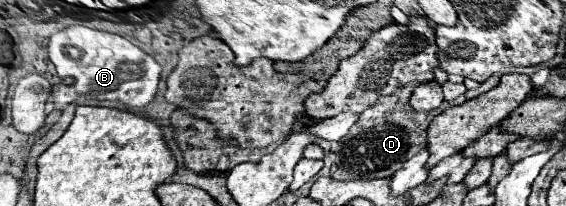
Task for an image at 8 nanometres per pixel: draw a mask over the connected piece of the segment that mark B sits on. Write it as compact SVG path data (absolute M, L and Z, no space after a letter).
M71 25L51 35L49 57L57 69L57 75L61 77L59 85L53 89L55 109L65 109L69 103L103 99L121 101L129 107L141 109L157 93L161 75L159 63L121 35Z

